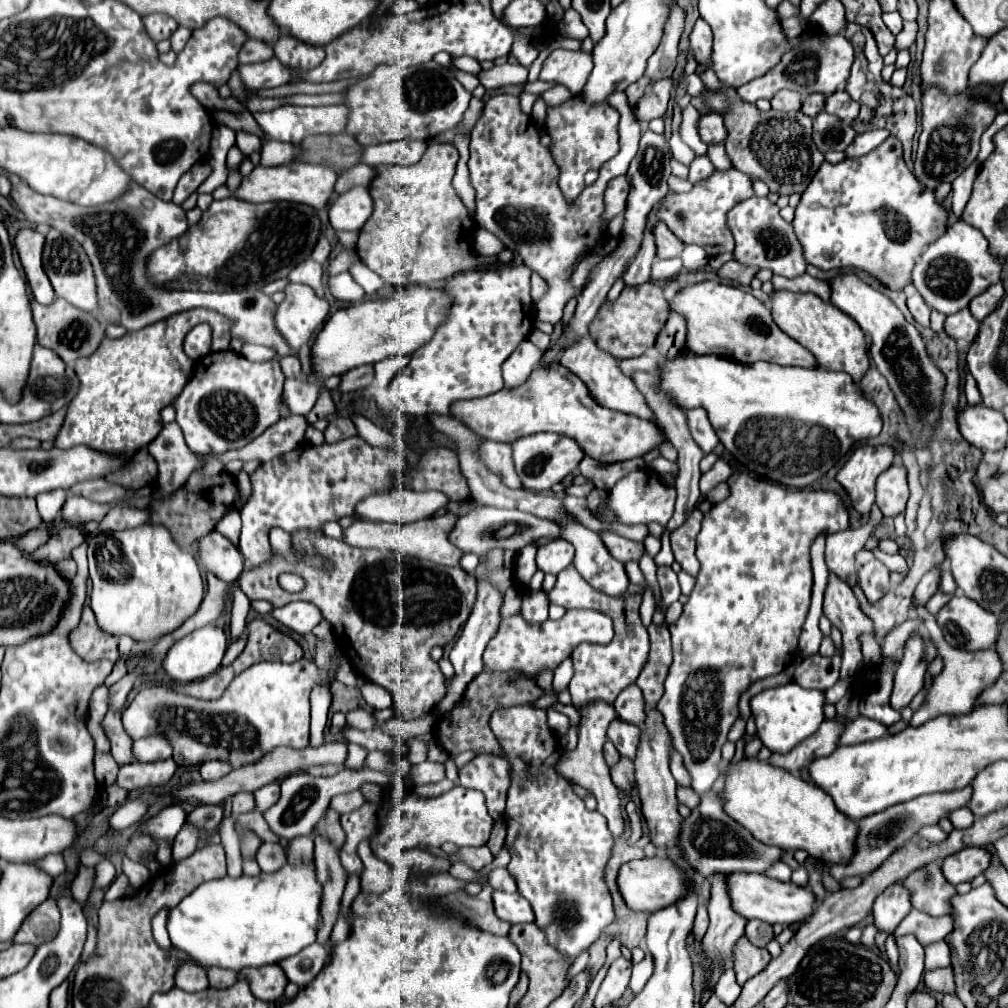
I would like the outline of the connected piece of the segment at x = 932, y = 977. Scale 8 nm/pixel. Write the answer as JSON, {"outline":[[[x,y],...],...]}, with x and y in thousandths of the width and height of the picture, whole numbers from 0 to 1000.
{"outline":[[[942,959],[919,963],[919,965],[917,965],[917,975],[919,975],[919,979],[923,979],[925,983],[946,985],[946,967],[944,967],[944,961],[942,961]]]}

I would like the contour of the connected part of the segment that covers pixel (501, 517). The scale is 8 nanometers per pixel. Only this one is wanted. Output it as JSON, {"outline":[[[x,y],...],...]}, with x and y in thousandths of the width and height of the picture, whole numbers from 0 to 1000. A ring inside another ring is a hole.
{"outline":[[[472,503],[460,513],[452,517],[448,527],[444,529],[444,537],[458,545],[460,549],[472,549],[478,555],[486,545],[518,545],[520,541],[534,537],[538,533],[556,533],[556,525],[548,517],[534,515],[528,509],[520,507],[500,507],[500,505],[490,505],[490,503]]]}

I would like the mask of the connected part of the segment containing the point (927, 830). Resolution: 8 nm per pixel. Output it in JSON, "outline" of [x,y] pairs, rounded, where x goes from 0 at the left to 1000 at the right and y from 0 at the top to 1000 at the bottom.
{"outline":[[[931,818],[918,819],[911,827],[914,830],[928,836],[933,836],[939,830],[939,826],[937,825]]]}

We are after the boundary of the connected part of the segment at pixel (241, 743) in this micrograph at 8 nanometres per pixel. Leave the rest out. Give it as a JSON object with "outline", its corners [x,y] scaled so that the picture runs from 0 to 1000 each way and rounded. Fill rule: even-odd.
{"outline":[[[260,656],[238,668],[228,684],[214,695],[175,689],[163,680],[145,682],[123,703],[121,717],[133,735],[145,729],[167,731],[177,759],[194,761],[202,755],[218,753],[226,755],[230,763],[238,763],[258,755],[274,741],[306,741],[308,686],[313,676],[327,680],[327,672],[319,670],[312,656]]]}

